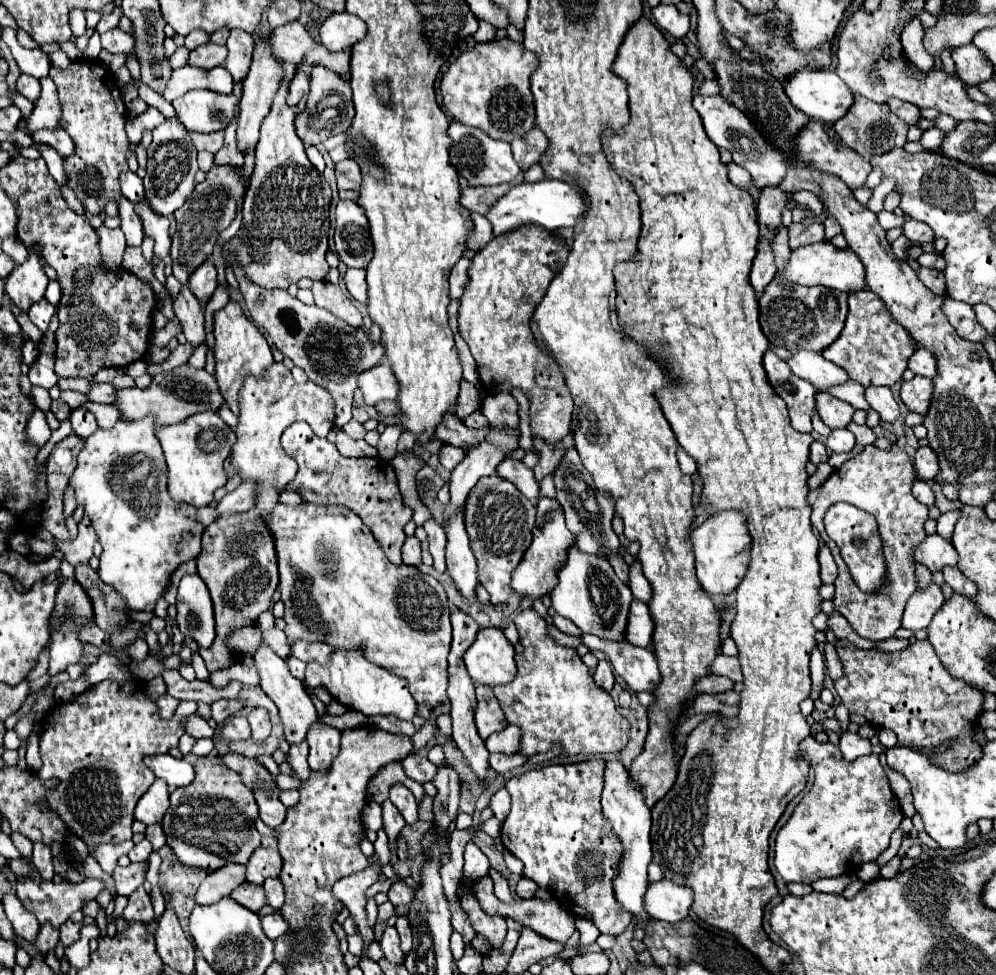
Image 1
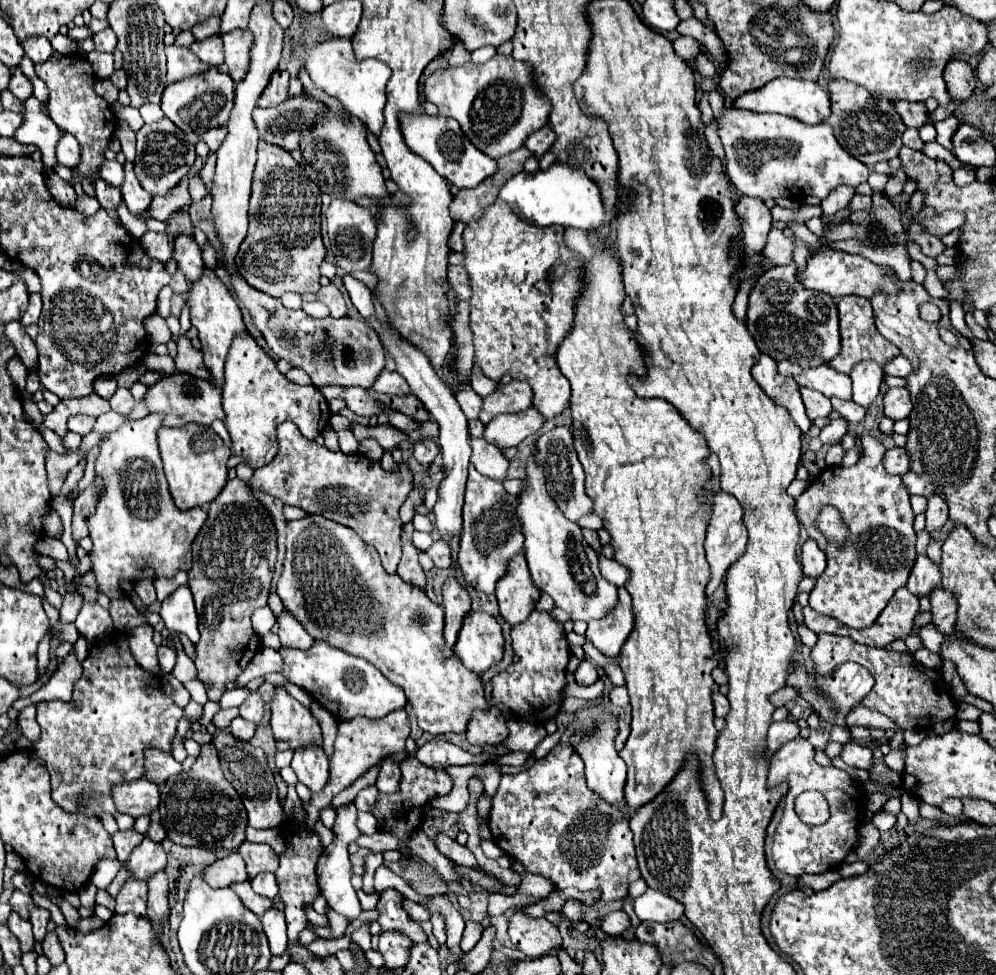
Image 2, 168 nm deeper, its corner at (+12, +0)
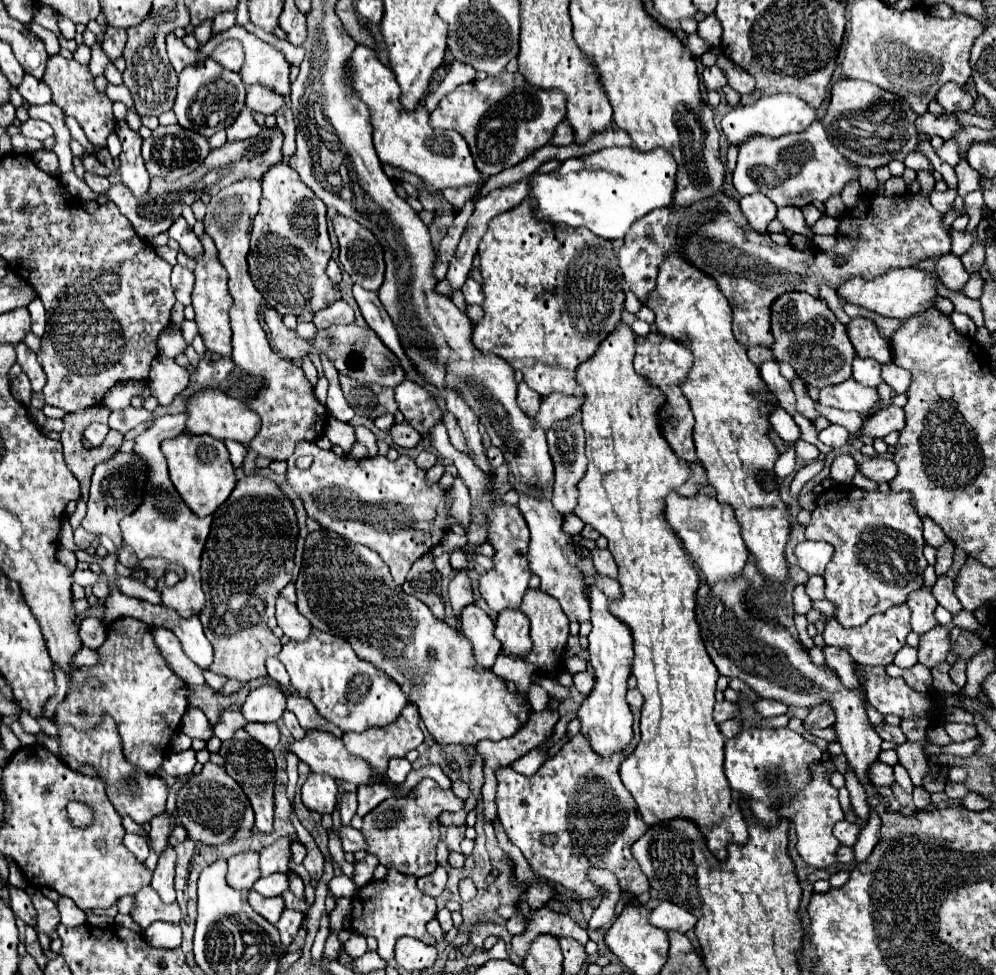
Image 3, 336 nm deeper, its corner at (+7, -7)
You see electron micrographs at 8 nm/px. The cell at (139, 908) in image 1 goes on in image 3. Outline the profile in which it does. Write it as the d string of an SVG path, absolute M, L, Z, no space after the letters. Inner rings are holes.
M144 886L138 894L134 894L134 904L130 910L130 916L136 924L142 928L148 928L156 920L166 922L180 922L182 914L178 904L164 904L156 892L152 892L150 886Z

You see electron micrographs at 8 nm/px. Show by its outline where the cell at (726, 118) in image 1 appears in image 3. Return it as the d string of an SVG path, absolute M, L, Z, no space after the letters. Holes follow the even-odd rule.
M820 122L810 124L800 134L788 136L752 136L740 144L740 156L734 168L734 188L740 196L762 192L778 208L780 206L806 206L814 200L826 202L832 196L840 196L842 188L850 182L860 180L860 168L844 158L834 144L830 144L828 134Z

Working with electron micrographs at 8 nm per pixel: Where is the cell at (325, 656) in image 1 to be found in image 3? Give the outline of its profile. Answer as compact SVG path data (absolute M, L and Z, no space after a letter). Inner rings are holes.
M280 596L276 600L276 620L290 640L306 640L312 632L310 622L298 612L296 604L290 604Z

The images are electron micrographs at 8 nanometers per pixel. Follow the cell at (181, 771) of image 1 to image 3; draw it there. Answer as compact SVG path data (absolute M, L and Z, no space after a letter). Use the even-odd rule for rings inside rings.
M184 750L184 752L168 752L168 754L164 756L162 770L164 770L168 776L182 778L182 776L188 776L188 774L192 772L194 764L196 764L194 750Z

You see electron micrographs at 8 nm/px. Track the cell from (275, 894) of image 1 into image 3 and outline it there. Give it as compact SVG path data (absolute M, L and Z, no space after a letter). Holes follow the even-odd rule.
M272 874L268 878L260 878L254 884L254 890L266 898L280 896L284 890L288 890L288 876L286 874Z

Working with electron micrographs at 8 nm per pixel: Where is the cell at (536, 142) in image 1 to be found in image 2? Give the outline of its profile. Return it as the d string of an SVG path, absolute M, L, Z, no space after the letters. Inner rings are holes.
M545 125L543 129L535 131L535 133L525 141L525 147L531 149L533 155L541 157L543 153L549 151L549 147L553 145L553 141L555 141L555 131L553 131L549 125Z

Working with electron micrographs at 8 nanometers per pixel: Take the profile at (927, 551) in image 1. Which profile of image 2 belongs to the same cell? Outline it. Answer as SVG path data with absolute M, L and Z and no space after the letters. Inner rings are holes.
M919 555L915 561L915 567L911 571L911 577L907 581L907 589L915 595L915 597L925 597L929 595L933 589L939 589L939 581L941 581L941 573L939 573L939 565L935 565L933 561L929 561L927 555Z

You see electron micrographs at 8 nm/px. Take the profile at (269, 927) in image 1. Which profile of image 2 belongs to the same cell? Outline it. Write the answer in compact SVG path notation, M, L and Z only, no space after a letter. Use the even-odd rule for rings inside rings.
M271 907L263 917L263 931L267 933L269 947L273 955L281 955L287 947L287 929L285 929L285 917L281 909Z

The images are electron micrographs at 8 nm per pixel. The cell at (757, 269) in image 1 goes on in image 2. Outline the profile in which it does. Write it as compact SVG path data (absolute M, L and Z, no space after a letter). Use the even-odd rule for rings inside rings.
M739 197L735 211L741 221L743 229L743 243L745 243L745 253L761 253L767 241L767 233L771 231L771 211L765 207L763 199L757 197Z

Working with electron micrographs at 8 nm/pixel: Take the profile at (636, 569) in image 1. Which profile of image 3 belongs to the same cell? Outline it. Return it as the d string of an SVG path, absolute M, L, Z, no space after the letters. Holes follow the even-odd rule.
M594 550L592 558L594 558L594 566L596 566L596 570L600 574L618 580L618 568L616 568L614 558L612 558L612 554L608 550Z

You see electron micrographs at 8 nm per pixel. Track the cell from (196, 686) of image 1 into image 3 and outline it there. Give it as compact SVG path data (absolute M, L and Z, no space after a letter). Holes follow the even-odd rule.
M268 658L266 660L266 670L268 670L268 676L282 682L284 686L288 686L288 672L284 668L284 664L278 660L278 658Z

